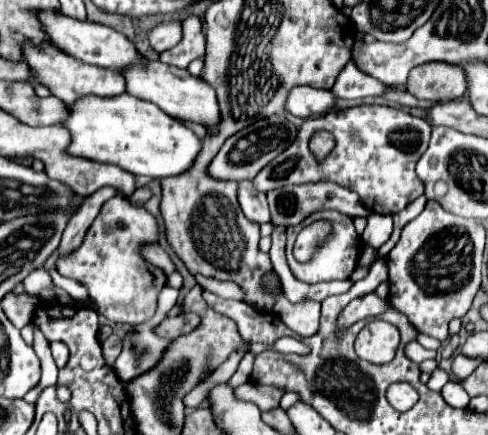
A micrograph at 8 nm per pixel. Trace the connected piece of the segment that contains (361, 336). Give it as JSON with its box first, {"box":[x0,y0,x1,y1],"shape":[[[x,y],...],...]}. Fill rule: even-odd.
{"box":[354,319,399,363],"shape":[[[374,319],[358,334],[354,348],[359,357],[371,363],[389,363],[399,347],[399,330],[383,320]]]}

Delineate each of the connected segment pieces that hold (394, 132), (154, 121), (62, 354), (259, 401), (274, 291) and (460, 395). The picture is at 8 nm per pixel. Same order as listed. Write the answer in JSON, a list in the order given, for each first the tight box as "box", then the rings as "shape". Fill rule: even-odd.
[{"box":[253,105,431,215],"shape":[[[359,105],[343,111],[333,109],[325,115],[305,119],[295,143],[273,159],[273,163],[269,163],[269,167],[253,179],[253,185],[257,191],[269,193],[273,189],[281,189],[283,185],[333,181],[357,191],[369,211],[393,215],[423,195],[423,183],[415,173],[415,163],[425,153],[429,137],[431,127],[425,119],[395,107]],[[321,129],[333,133],[337,145],[323,163],[317,163],[309,151],[309,137],[313,131]]]},{"box":[63,95,201,179],"shape":[[[83,95],[67,105],[67,109],[69,117],[63,127],[71,133],[69,155],[113,163],[133,175],[147,175],[153,179],[181,175],[193,165],[201,149],[201,139],[179,119],[165,115],[157,105],[133,95]]]},{"box":[51,343,69,367],"shape":[[[51,343],[51,353],[57,367],[63,367],[69,359],[69,349],[65,347],[65,343]]]},{"box":[235,383,283,411],"shape":[[[247,383],[247,385],[237,387],[235,395],[243,401],[255,403],[261,411],[269,411],[269,409],[275,409],[279,405],[279,399],[281,399],[283,391],[277,389],[277,387],[269,387],[269,385]]]},{"box":[263,272,321,337],"shape":[[[275,272],[268,273],[263,278],[265,287],[275,297],[275,313],[289,329],[299,337],[311,337],[319,329],[321,305],[315,301],[303,301],[303,303],[289,303],[285,299],[279,279]]]},{"box":[441,381,471,409],"shape":[[[449,381],[441,393],[443,393],[443,399],[455,409],[467,409],[471,401],[471,397],[467,395],[467,391],[461,387],[459,381]]]}]

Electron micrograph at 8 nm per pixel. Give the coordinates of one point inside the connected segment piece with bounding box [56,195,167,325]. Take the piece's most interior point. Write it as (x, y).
(120, 282)

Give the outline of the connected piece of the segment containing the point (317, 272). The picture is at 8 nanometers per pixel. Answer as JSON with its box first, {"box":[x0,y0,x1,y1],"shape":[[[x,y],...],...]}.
{"box":[287,213,361,283],"shape":[[[313,213],[303,221],[303,227],[315,223],[315,221],[327,221],[331,223],[331,235],[319,245],[319,249],[315,251],[315,255],[311,257],[311,261],[307,263],[299,263],[293,257],[293,241],[297,237],[297,233],[301,231],[299,227],[289,227],[287,229],[287,263],[291,267],[291,273],[295,275],[295,279],[303,281],[303,283],[321,283],[321,281],[335,281],[335,279],[347,279],[357,263],[357,249],[359,249],[359,241],[361,237],[357,235],[355,227],[353,227],[353,219],[349,219],[347,215],[341,213]]]}

